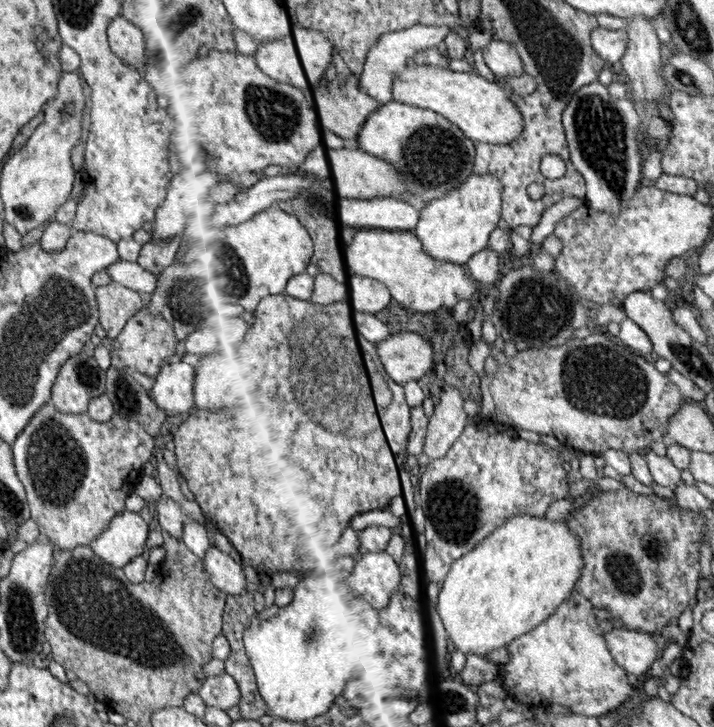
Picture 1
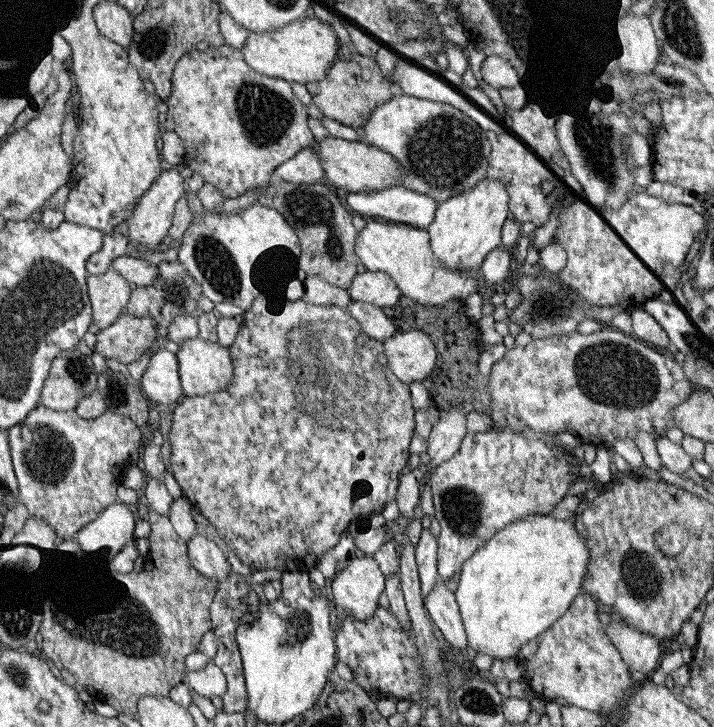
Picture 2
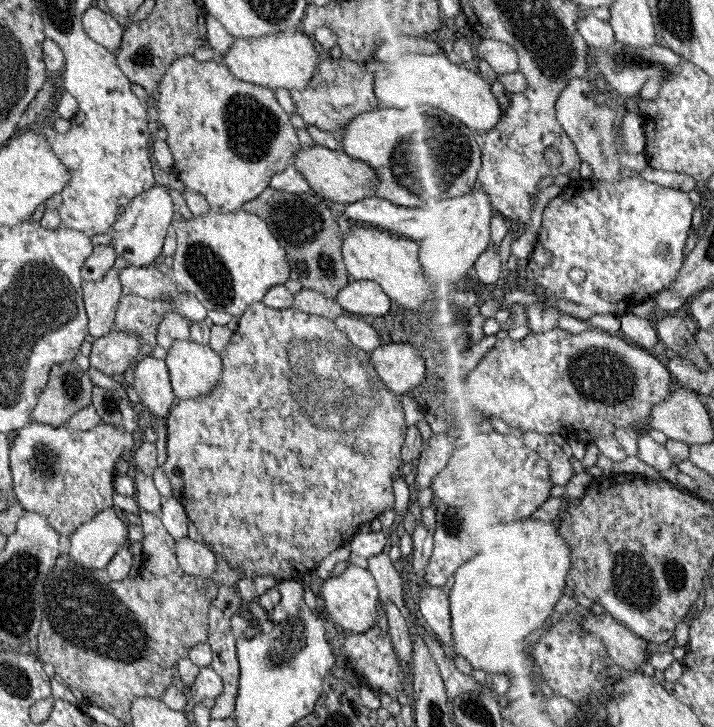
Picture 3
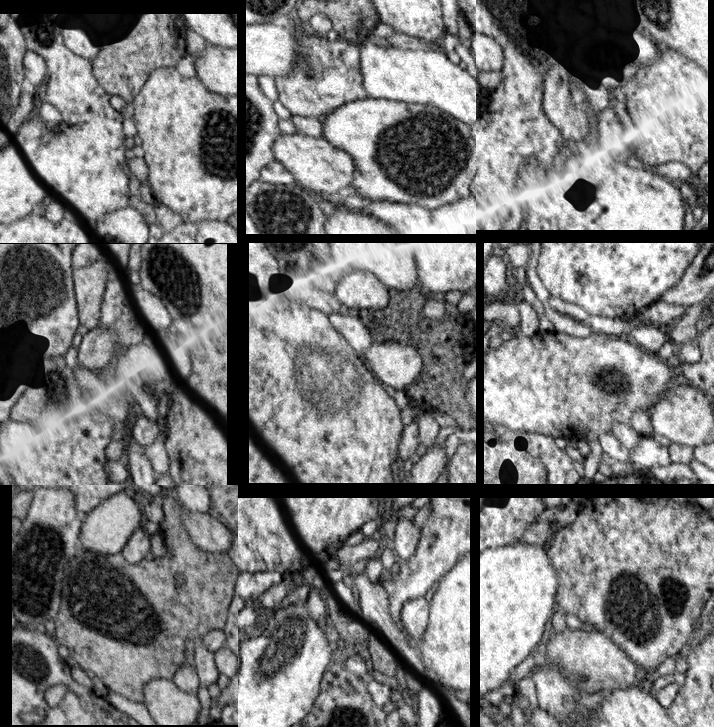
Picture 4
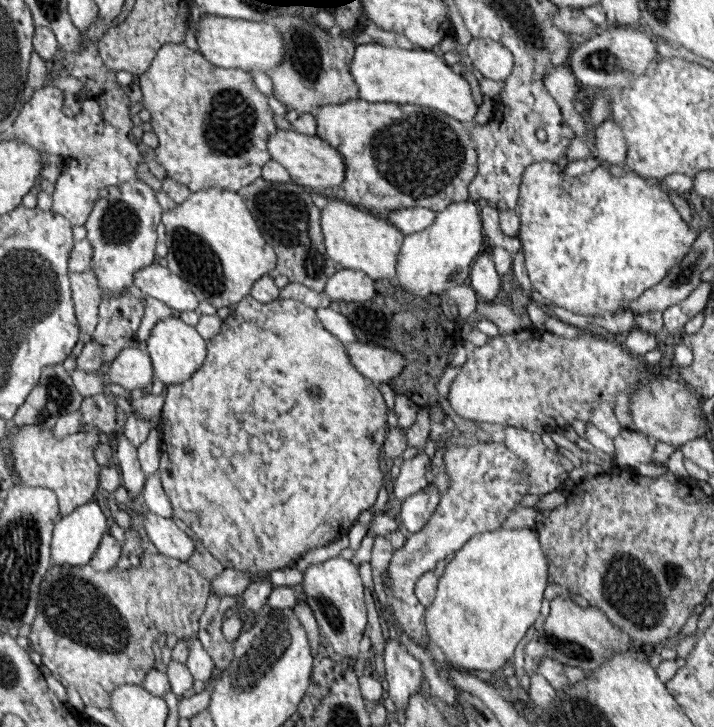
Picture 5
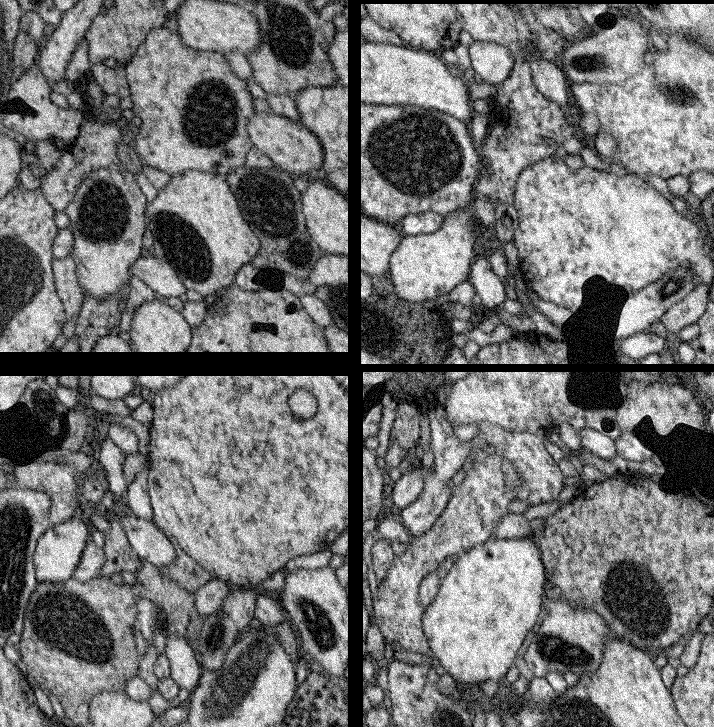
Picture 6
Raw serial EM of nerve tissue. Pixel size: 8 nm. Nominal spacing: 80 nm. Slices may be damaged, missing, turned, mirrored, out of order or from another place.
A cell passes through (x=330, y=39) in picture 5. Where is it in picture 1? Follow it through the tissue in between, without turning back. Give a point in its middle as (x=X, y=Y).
(x=339, y=105)

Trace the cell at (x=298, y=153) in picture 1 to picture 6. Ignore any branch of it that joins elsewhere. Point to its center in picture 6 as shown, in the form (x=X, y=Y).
(x=193, y=112)

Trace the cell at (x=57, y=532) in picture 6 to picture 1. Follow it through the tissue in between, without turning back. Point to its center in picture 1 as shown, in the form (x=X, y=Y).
(x=125, y=539)

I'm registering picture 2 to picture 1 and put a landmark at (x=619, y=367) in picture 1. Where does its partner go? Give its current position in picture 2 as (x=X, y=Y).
(x=637, y=363)

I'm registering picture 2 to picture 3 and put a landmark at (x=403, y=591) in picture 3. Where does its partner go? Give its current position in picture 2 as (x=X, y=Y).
(x=404, y=582)

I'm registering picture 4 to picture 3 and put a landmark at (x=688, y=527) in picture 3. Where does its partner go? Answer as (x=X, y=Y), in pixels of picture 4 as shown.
(x=691, y=549)

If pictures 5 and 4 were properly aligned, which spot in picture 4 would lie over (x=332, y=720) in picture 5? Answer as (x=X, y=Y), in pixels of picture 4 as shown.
(x=338, y=724)

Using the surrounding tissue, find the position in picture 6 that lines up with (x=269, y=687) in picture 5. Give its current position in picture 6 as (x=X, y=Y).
(x=260, y=699)

